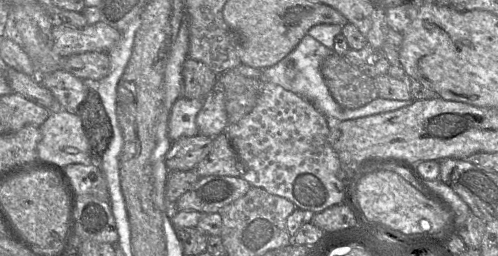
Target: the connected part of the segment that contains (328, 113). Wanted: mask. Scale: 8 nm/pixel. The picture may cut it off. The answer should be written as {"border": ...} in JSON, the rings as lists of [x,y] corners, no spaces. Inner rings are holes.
{"border":[[[305,35],[298,45],[279,62],[261,71],[259,79],[283,87],[284,89],[304,97],[310,101],[330,121],[346,121],[355,118],[394,111],[410,105],[412,100],[389,100],[377,97],[368,104],[346,109],[340,106],[330,94],[321,73],[321,63],[333,50],[325,47],[309,35]]]}

